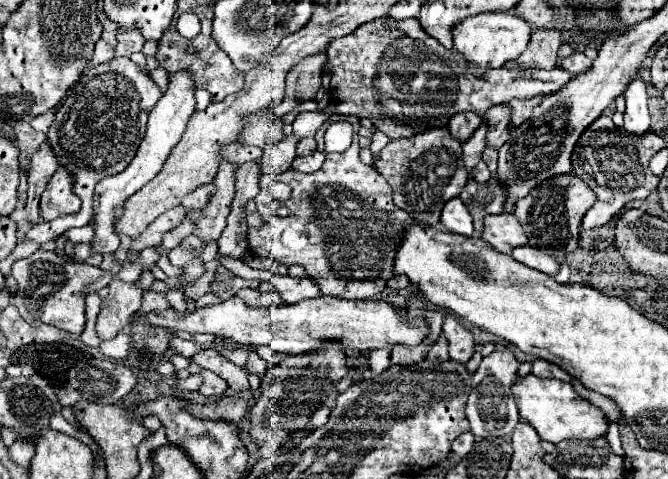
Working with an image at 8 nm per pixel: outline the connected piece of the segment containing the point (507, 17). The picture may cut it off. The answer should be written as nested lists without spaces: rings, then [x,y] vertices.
[[[514,9],[504,13],[480,13],[464,19],[458,23],[452,31],[454,35],[454,49],[470,63],[472,71],[480,77],[488,69],[504,67],[508,61],[514,61],[520,57],[520,53],[526,51],[526,45],[530,41],[532,29],[526,21],[522,21]]]

